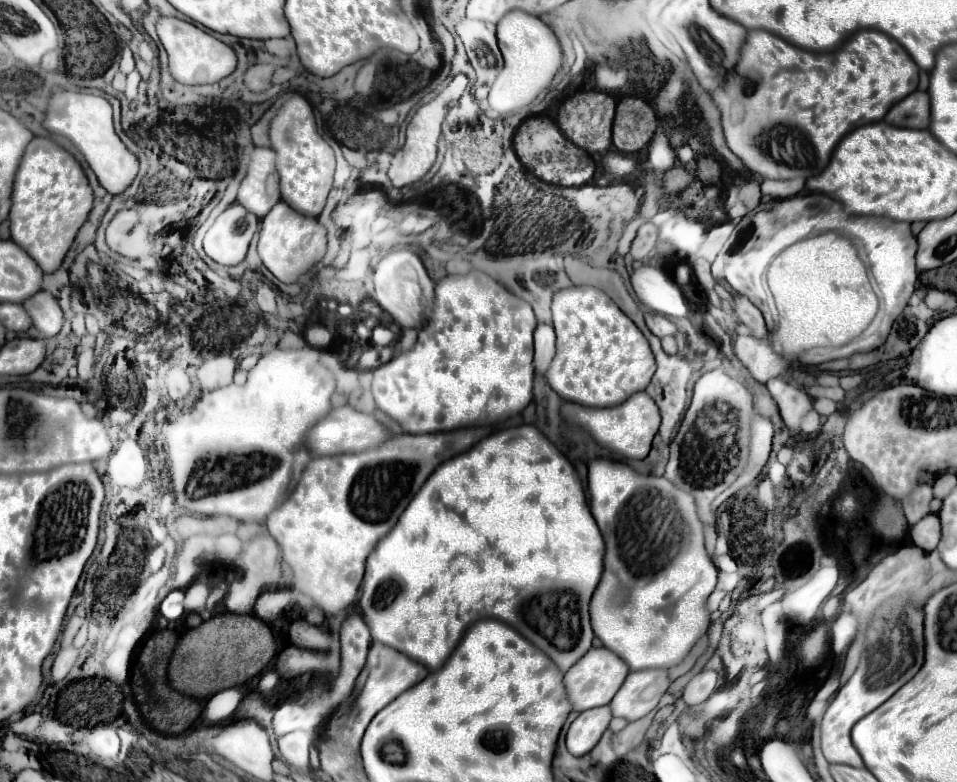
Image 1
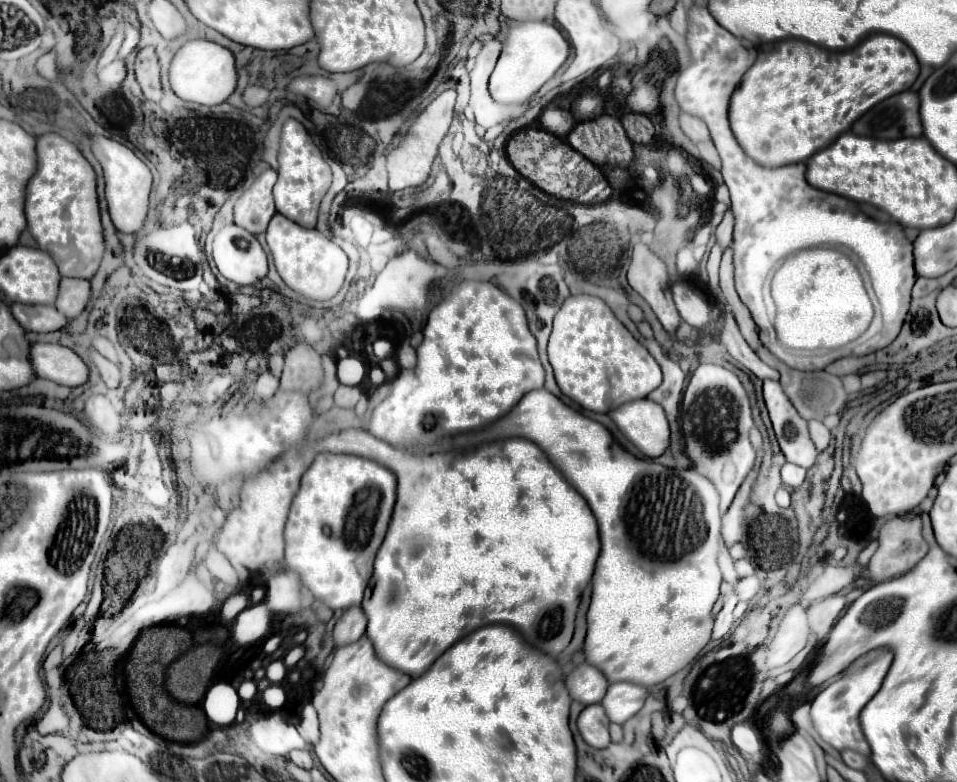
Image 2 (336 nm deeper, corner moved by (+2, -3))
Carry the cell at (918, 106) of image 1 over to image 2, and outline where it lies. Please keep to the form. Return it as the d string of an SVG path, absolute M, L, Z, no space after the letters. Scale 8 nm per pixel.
M904 91L892 95L864 113L854 125L852 133L876 137L876 139L900 139L900 137L920 137L920 113L918 113L918 93Z

